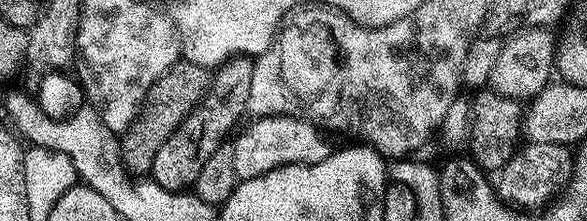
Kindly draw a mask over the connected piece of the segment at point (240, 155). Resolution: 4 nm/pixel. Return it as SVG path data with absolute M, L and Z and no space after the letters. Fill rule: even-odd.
M265 115L251 121L253 123L244 132L241 130L231 140L237 180L262 177L274 169L288 167L292 163L317 163L330 154L330 146L324 140L325 132L315 123L296 119L292 115Z

